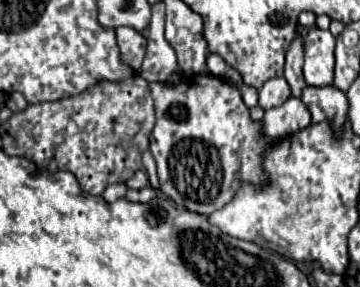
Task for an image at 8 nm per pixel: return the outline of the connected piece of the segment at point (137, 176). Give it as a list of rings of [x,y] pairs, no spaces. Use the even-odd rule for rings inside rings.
[[[139,170],[139,172],[135,172],[127,182],[127,188],[145,188],[145,186],[149,186],[149,178],[147,178],[147,172],[145,170]]]

